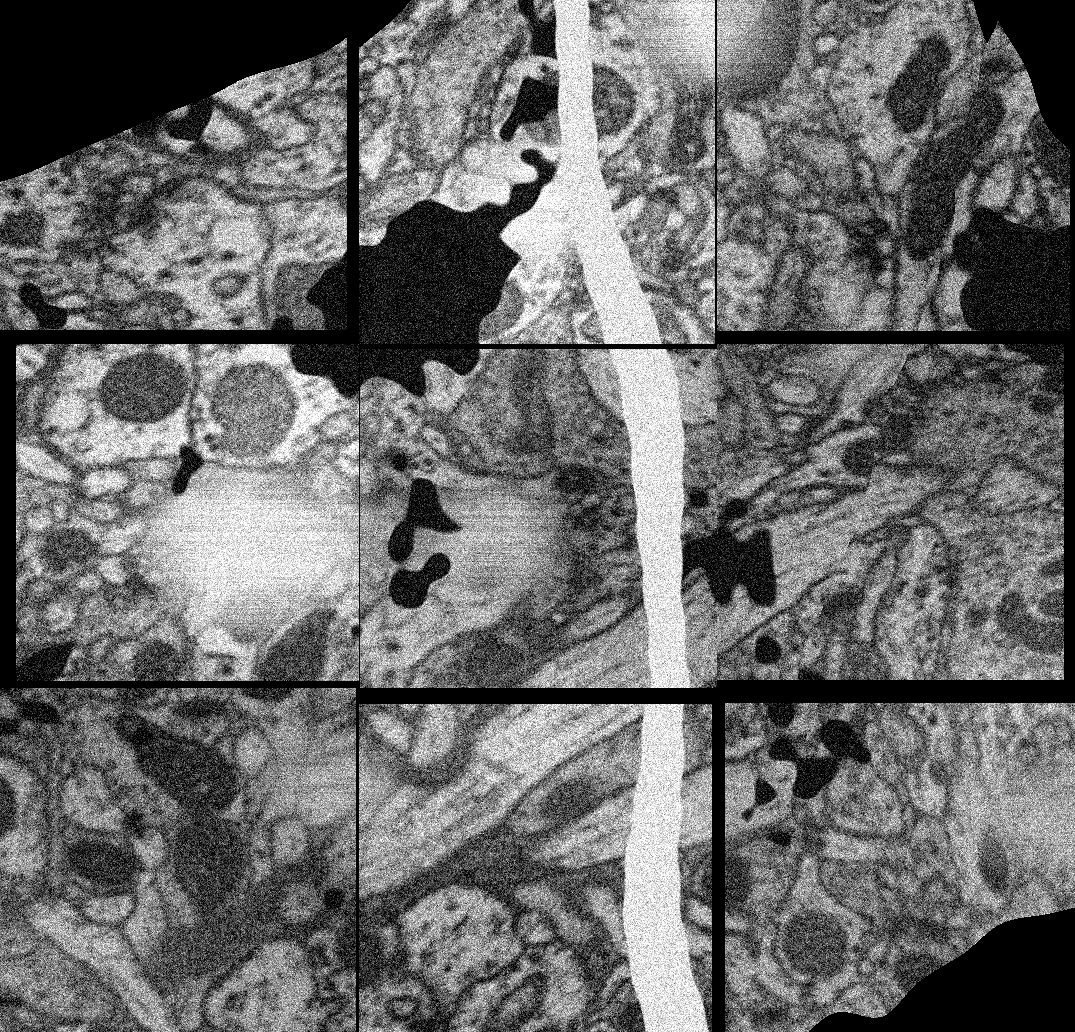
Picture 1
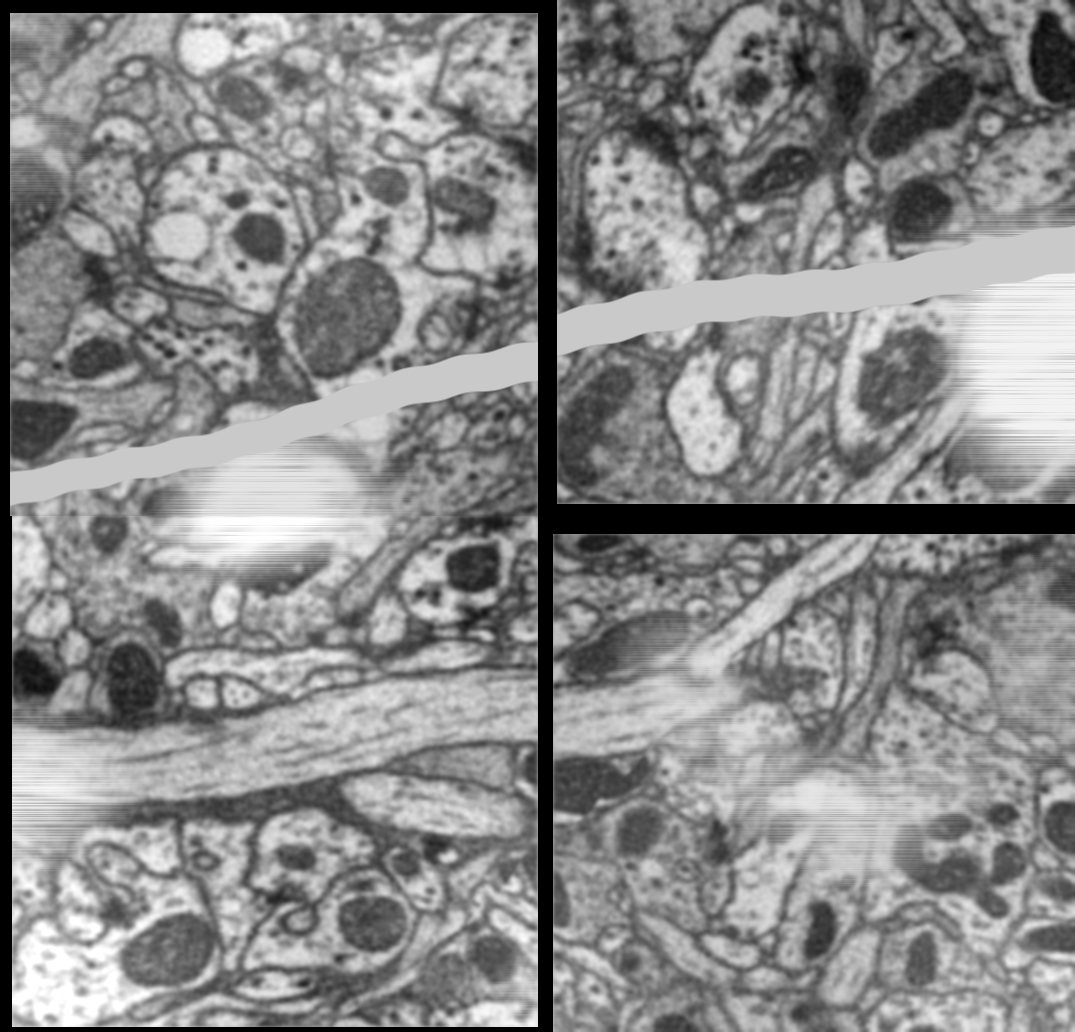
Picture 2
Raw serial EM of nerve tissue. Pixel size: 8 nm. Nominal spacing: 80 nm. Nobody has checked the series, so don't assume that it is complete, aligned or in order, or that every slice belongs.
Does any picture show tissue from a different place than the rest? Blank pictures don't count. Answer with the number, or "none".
none

